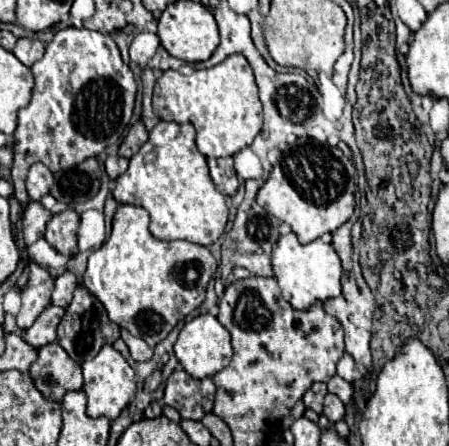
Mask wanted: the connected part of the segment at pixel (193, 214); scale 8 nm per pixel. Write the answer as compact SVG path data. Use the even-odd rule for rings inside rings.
M159 121L149 131L147 143L129 159L129 169L115 179L113 197L117 203L131 203L147 209L151 215L151 235L161 241L185 239L209 247L219 239L227 225L229 209L225 205L225 197L213 187L207 161L195 145L195 127L191 123L181 125L175 121Z

